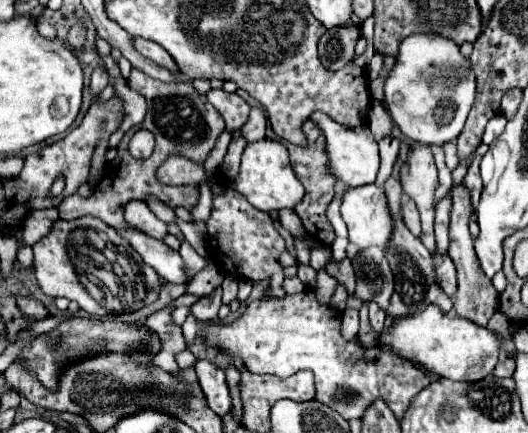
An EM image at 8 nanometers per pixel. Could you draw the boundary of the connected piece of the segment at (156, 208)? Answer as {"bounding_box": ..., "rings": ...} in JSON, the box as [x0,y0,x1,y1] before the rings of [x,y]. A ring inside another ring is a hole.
{"bounding_box":[146,197,176,223],"rings":[[[148,197],[146,201],[148,201],[150,211],[152,211],[158,219],[162,219],[164,223],[174,223],[174,221],[176,221],[176,215],[174,215],[174,211],[172,211],[170,207],[160,205],[160,201],[154,201],[154,197]]]}

